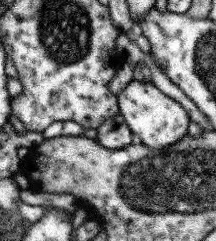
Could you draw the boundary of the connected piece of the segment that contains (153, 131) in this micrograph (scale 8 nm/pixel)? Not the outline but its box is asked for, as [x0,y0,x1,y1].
[116,75,190,149]

